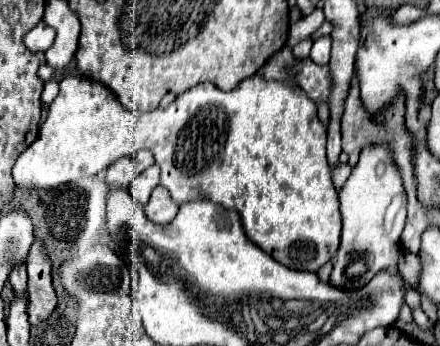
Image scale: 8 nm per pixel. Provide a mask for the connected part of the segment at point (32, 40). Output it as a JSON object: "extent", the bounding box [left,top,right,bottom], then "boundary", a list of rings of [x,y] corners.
{"extent":[23,20,55,52],"boundary":[[[43,20],[31,32],[27,32],[27,38],[23,38],[27,48],[31,48],[33,52],[39,52],[39,50],[45,52],[47,48],[51,48],[53,40],[55,40],[55,30],[49,28]]]}

